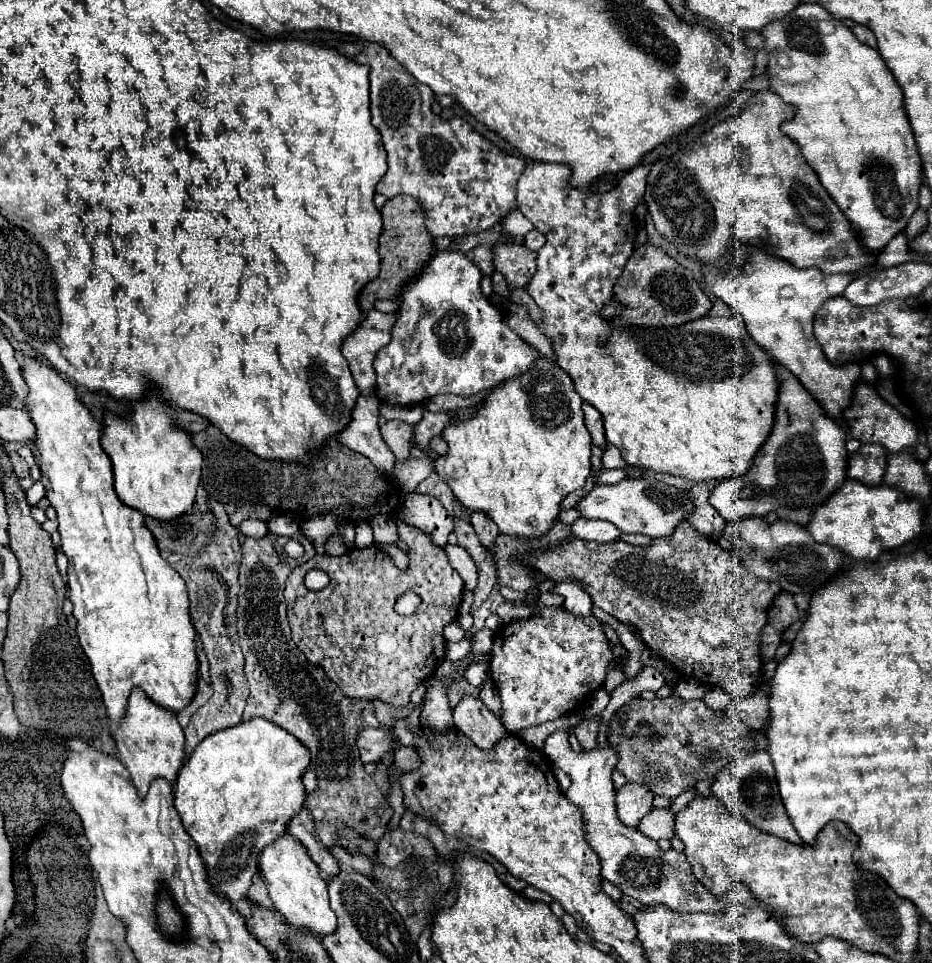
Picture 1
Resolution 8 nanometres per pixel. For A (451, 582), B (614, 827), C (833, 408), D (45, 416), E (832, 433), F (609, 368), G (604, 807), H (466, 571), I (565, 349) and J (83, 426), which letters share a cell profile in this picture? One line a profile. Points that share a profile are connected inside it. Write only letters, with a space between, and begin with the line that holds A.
A
B G
C
D J
E
F I
H

